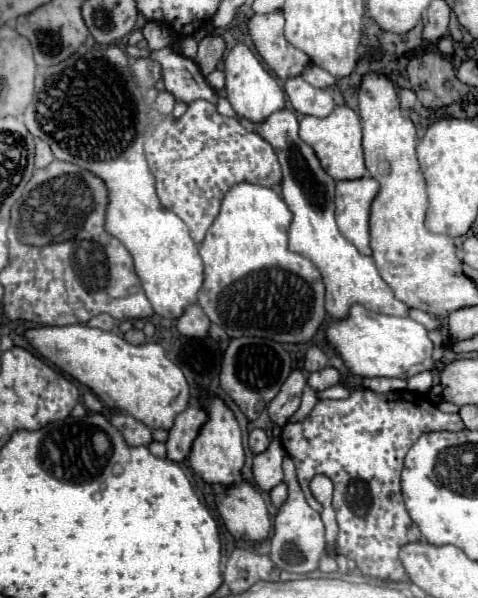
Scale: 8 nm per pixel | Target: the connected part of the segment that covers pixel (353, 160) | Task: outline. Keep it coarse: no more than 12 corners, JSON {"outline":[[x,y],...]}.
{"outline":[[336,107],[324,119],[306,115],[300,139],[332,179],[368,175],[362,123]]}

